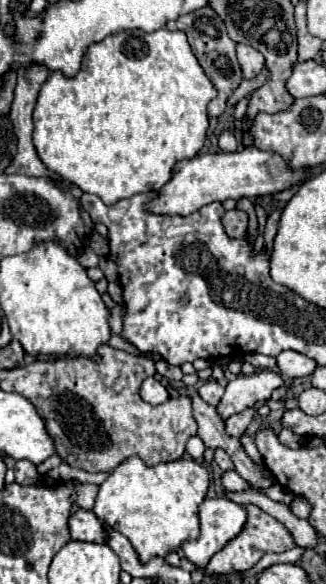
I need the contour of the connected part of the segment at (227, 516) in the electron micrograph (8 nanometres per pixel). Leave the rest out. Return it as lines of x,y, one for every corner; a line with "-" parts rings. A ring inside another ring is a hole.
225,497
205,499
199,505
201,519
201,537
181,545
185,557
197,567
205,567
209,559
221,551
231,539
235,539
245,523
247,511
243,505
233,503

